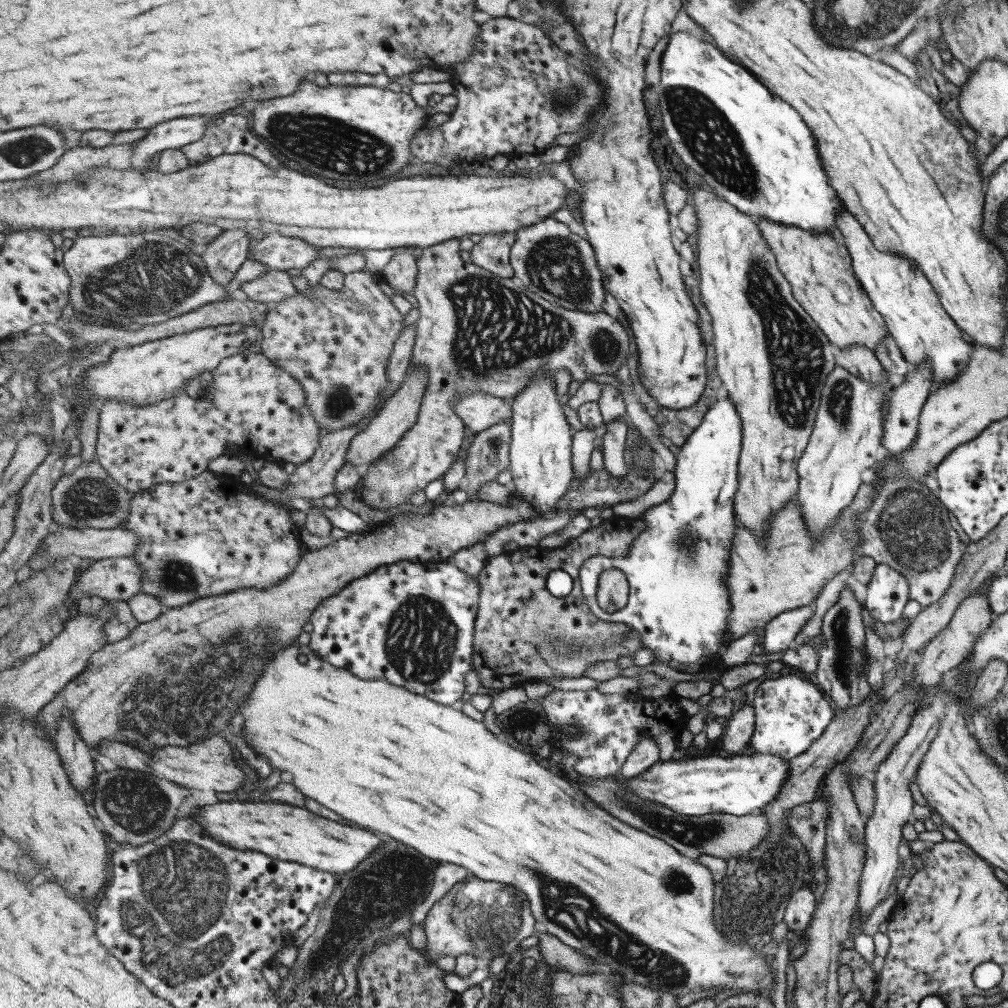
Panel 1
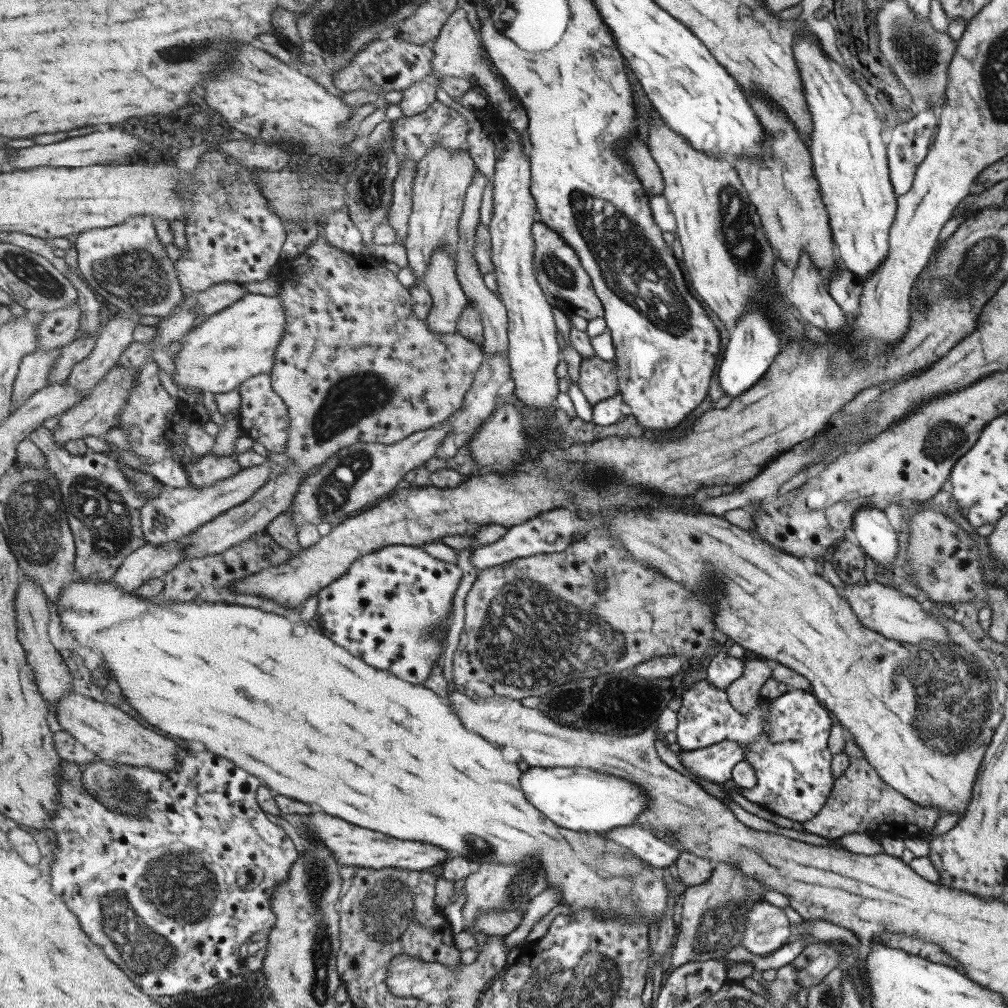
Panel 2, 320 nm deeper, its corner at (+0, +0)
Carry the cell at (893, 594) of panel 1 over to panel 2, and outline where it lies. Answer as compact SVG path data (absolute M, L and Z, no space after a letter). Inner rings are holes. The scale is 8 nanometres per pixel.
M861 505L854 512L850 527L862 553L871 557L879 568L888 567L901 556L902 547L881 509Z

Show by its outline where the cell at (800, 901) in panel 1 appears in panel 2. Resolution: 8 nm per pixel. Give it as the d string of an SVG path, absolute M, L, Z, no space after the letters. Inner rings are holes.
M767 901L754 902L742 922L740 946L757 956L768 955L792 940L789 925L779 907Z

